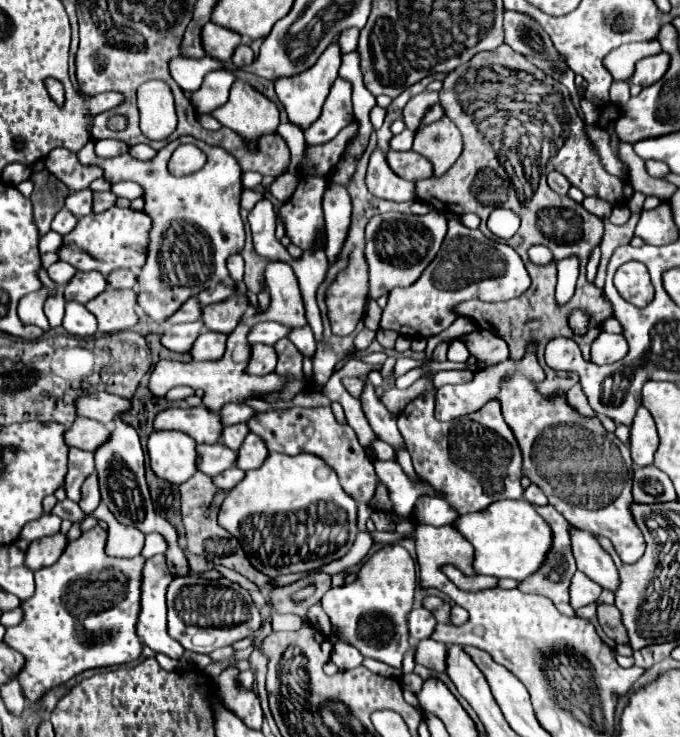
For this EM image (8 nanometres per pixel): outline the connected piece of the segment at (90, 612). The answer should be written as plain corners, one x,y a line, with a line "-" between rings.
95,526
83,532
77,540
69,542
53,566
37,570
35,596
21,604
25,610
23,622
7,628
5,644
25,656
25,668
21,668
19,682
23,686
23,694
31,702
37,702
47,690
65,684
83,670
127,664
137,660
143,652
135,624
137,612
141,610
141,570
145,566
145,558
111,558
105,554
105,540
107,532
101,526

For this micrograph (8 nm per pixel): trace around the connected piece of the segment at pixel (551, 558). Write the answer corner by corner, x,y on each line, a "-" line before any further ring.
541,506
537,508
537,512
547,520
547,524
553,528
553,548
549,550
547,554
547,560
543,562
543,566
529,578
525,578
521,584
519,584
519,590
521,592
533,592
533,594
541,594
541,596
547,596
549,600
553,600
555,608
565,614
565,616
573,616
575,610
569,606
569,584
571,584
571,578
575,574
575,558
571,554
571,538
569,538
569,528
571,524
563,520
563,516
551,508
551,506

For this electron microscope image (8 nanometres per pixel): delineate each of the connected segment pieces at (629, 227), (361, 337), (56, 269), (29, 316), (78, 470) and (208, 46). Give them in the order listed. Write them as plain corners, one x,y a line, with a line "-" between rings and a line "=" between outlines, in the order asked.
633,212
631,218
629,218
629,222
623,224
623,226
615,226
615,224
611,224
609,220
605,222
605,236
603,236
603,240
601,240
601,262
599,262
599,270
597,270
597,278
595,278
595,286
597,286
597,288
603,290
603,286
605,286
607,262
609,262
609,258
611,258
611,254
613,254
615,248
631,242
637,220
639,220
639,212
=
363,330
363,332
359,332
357,336
355,336
355,350
365,350
371,342
373,342
373,338
375,338
375,332
371,332
371,330
=
57,262
47,272
57,286
65,286
77,274
77,268
73,268
71,264
65,264
65,262
=
45,286
39,292
31,292
31,294
23,296
19,302
19,318
25,324
35,324
35,326
43,328
43,336
66,335
64,329
50,329
47,316
43,314
43,304
45,304
47,296
49,296
49,292
=
79,448
69,450
69,476
65,478
67,498
73,502
81,500
81,484
95,470
93,452
85,452
=
205,24
203,28
203,48
211,58
217,60
229,60
237,48
237,44
241,44
241,36
229,28
223,28
219,24

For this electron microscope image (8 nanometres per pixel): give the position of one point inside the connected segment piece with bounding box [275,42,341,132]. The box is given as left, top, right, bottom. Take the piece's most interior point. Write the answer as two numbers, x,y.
302,96

